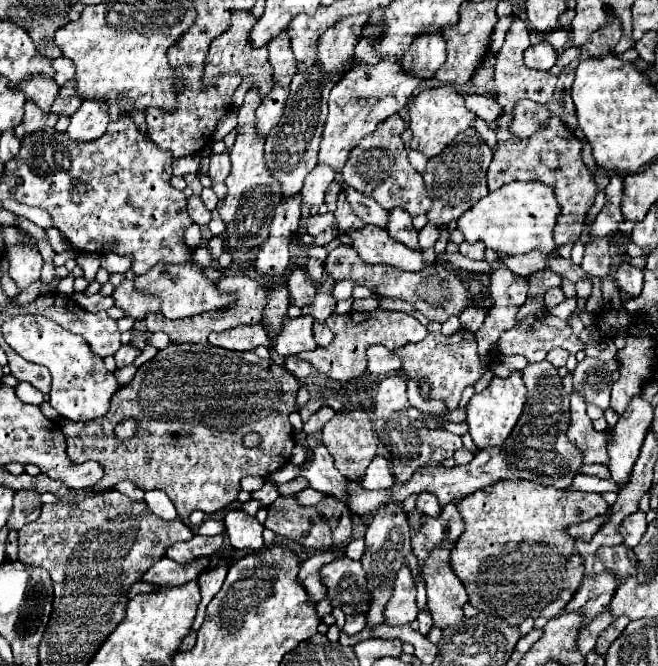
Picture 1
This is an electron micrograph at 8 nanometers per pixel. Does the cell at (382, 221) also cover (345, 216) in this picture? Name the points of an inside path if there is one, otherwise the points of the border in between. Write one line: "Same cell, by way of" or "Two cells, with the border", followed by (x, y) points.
Two cells, with the border (343, 192), (348, 203), (355, 210), (356, 215), (365, 224)

